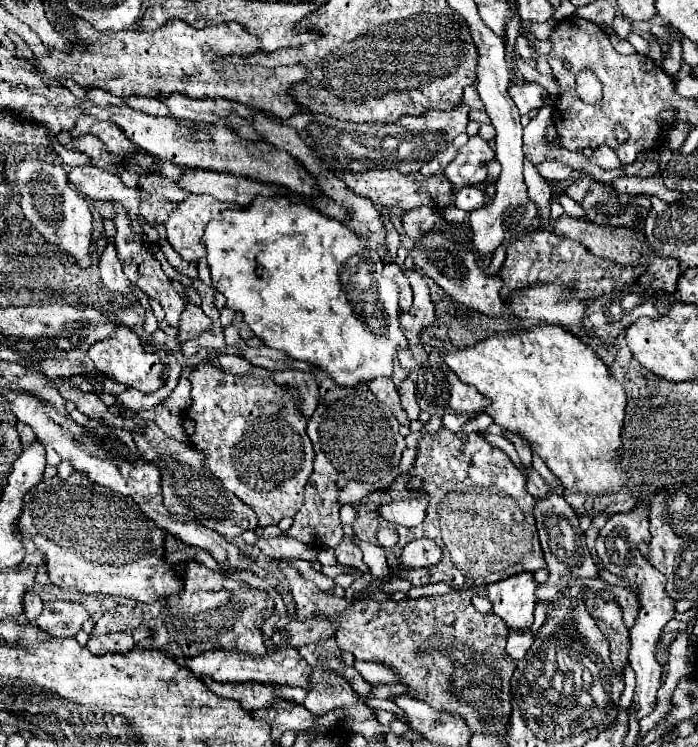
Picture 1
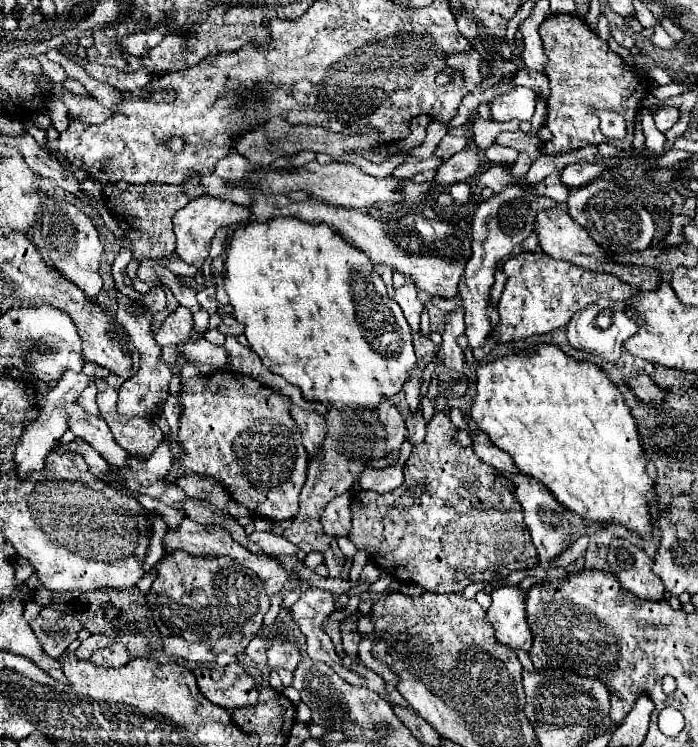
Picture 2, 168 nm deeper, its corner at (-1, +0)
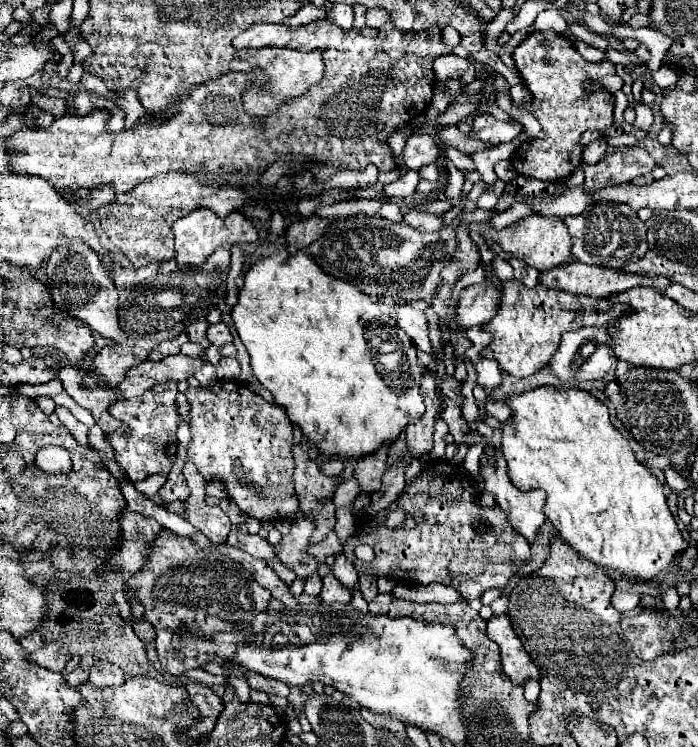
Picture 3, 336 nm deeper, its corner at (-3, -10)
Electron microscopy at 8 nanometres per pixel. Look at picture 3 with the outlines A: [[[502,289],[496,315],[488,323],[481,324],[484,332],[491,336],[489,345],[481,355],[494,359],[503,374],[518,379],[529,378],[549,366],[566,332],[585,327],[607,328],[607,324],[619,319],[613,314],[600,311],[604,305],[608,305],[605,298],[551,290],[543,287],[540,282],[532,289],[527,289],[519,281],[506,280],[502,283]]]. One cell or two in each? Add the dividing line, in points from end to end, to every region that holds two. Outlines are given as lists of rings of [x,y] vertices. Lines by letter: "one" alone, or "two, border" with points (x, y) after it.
A: one

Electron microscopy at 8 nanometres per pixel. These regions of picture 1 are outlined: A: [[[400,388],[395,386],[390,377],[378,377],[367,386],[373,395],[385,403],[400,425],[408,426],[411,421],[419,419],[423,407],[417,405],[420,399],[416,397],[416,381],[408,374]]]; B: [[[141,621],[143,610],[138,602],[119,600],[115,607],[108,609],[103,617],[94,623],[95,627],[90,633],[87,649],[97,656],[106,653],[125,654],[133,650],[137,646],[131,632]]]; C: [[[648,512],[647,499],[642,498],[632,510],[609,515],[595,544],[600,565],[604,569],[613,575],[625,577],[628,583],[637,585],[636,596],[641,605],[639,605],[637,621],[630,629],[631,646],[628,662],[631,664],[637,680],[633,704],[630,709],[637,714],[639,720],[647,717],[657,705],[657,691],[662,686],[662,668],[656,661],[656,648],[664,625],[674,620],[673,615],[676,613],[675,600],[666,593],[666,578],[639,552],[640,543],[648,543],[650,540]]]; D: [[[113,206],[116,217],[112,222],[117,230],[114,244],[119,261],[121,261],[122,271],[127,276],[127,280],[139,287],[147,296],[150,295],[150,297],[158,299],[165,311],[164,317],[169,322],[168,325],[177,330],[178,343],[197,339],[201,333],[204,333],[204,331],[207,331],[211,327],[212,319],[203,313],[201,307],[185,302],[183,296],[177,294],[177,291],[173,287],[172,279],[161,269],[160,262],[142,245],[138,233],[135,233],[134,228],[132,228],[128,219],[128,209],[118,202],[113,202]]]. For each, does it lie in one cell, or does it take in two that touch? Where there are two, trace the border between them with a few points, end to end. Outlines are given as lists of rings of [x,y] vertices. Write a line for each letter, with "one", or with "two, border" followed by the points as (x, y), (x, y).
A: two, border (398, 390), (401, 408), (410, 421)
B: two, border (130, 632), (123, 630), (90, 638)
C: one
D: two, border (186, 302), (178, 318), (176, 329)

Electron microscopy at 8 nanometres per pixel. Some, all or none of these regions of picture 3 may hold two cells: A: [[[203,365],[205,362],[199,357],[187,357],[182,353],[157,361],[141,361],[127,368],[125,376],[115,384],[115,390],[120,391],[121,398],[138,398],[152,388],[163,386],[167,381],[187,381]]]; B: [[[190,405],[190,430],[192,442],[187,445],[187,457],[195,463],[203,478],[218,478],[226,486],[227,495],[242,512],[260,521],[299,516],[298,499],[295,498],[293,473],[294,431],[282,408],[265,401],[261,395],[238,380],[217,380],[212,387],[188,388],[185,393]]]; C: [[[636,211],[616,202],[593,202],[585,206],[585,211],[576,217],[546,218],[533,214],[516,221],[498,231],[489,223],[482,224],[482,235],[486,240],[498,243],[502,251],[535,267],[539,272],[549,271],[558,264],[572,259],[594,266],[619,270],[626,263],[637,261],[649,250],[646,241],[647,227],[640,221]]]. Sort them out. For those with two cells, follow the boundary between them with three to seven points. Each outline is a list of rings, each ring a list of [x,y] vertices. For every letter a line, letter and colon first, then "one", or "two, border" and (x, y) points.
A: one
B: one
C: two, border (563, 220), (566, 232), (570, 237), (569, 251), (572, 258)

